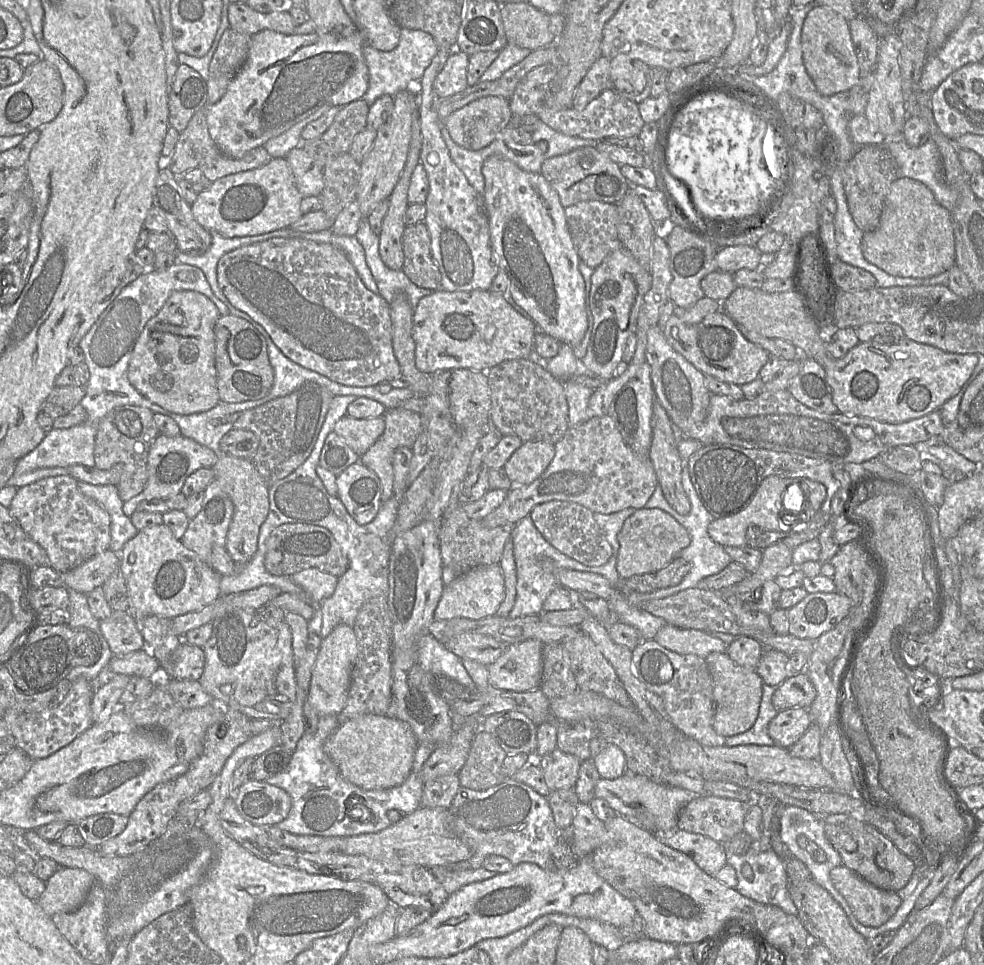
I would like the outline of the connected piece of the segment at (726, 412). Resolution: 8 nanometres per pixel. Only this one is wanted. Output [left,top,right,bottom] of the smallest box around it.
[682,390,944,465]

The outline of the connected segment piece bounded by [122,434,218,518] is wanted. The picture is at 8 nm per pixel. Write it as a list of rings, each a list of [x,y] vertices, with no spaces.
[[[159,434],[150,447],[147,460],[148,479],[144,490],[123,503],[123,512],[130,516],[136,511],[138,504],[144,500],[167,499],[181,492],[186,478],[201,468],[212,468],[218,456],[208,447],[205,447],[182,434],[176,437],[167,437]]]

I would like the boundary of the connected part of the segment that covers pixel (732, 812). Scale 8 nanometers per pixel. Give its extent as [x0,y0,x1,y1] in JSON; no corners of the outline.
[677,796,756,844]

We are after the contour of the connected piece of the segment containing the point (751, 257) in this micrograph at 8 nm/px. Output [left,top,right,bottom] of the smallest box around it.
[715,245,761,273]

